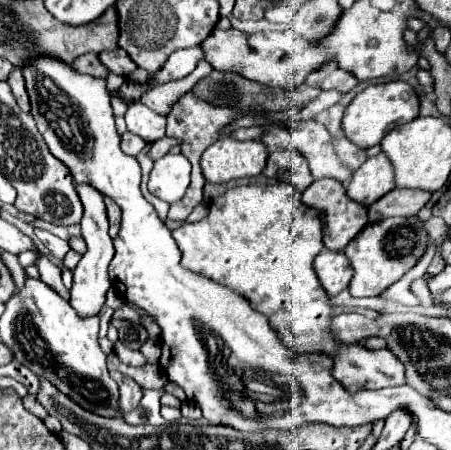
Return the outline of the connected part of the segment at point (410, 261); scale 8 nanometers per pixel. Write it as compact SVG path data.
M386 218L368 224L344 250L350 258L354 276L348 286L352 296L380 296L388 286L398 282L416 262L424 256L428 246L428 232L418 220L412 218Z

